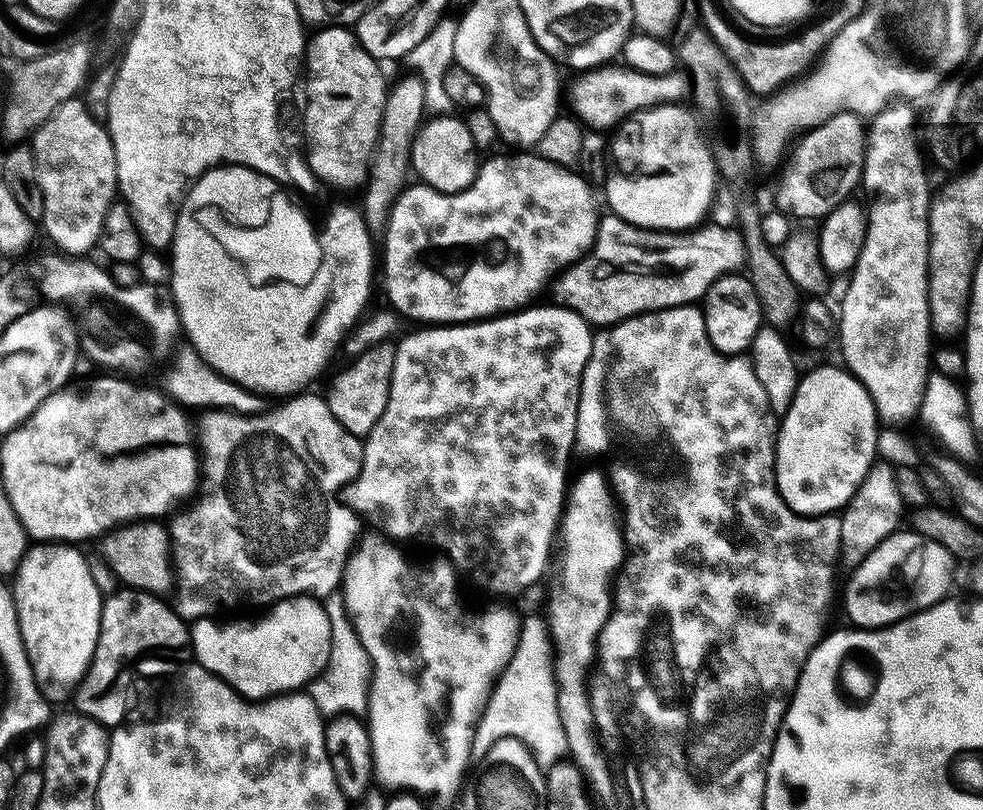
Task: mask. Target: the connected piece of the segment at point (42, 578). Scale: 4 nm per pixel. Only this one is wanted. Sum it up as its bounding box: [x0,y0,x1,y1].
[10,542,102,705]

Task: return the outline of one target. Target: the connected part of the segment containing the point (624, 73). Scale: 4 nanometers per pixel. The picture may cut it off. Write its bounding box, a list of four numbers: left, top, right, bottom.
[575,66,690,130]

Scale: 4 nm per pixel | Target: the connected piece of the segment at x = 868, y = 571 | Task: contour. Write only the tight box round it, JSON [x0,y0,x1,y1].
[843,530,954,630]

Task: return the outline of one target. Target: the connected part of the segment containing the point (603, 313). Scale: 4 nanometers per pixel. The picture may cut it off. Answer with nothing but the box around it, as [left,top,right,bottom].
[551,214,746,326]

